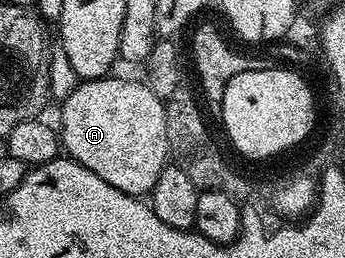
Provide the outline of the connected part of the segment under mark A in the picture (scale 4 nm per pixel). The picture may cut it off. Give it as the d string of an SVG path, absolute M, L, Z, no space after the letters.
M107 76L79 81L73 92L61 99L61 149L64 151L65 157L88 168L88 172L96 172L96 176L100 176L100 180L104 180L104 184L112 184L112 188L120 188L120 192L125 194L146 196L154 189L160 172L168 165L170 158L166 107L163 99L155 96L145 81L133 82L130 78L114 77Z

